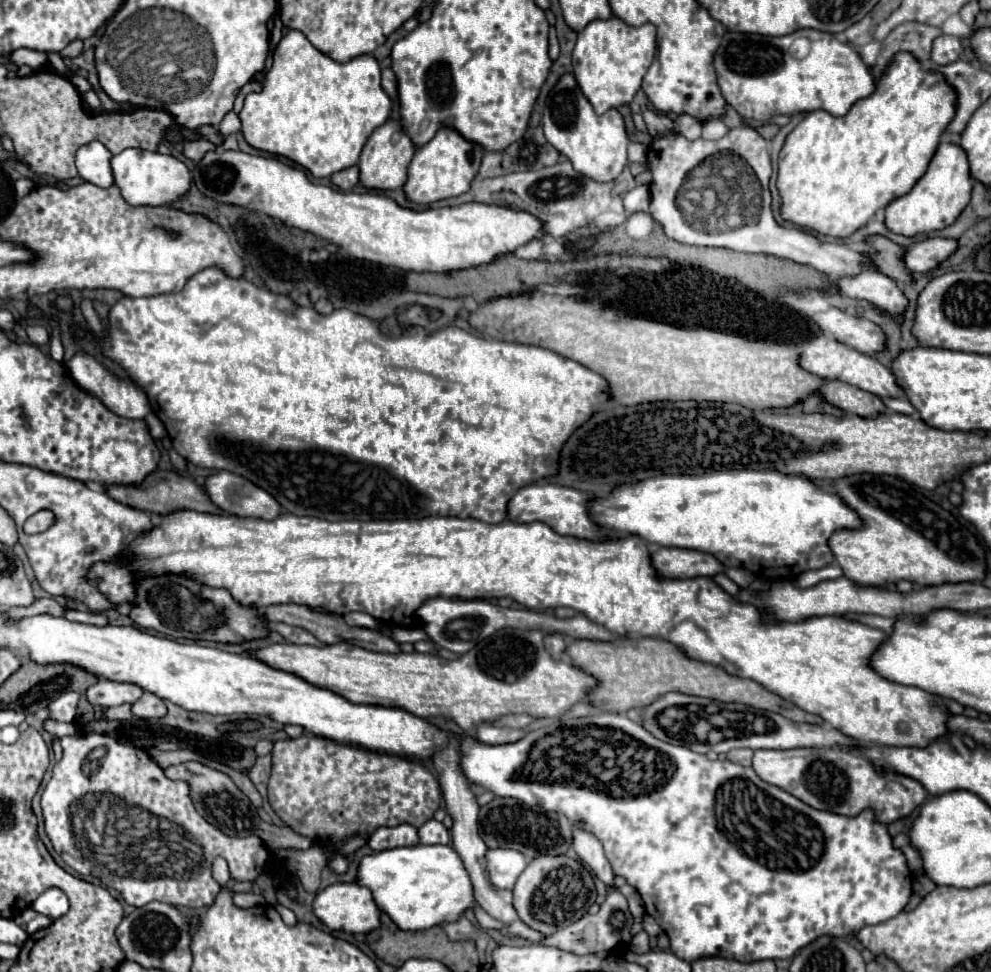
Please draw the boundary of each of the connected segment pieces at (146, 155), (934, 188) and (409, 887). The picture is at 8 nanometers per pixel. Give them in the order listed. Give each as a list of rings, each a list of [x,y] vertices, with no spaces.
[[[125,149],[123,153],[111,159],[111,167],[115,175],[115,185],[121,189],[123,199],[129,201],[129,205],[133,207],[169,205],[185,197],[191,189],[189,169],[185,167],[185,163],[181,163],[171,155],[161,155],[153,151],[141,151],[141,149]]]
[[[941,143],[925,171],[925,175],[915,183],[915,187],[899,197],[895,203],[889,203],[885,209],[885,227],[891,233],[903,237],[915,237],[921,233],[937,231],[949,227],[961,211],[967,207],[971,199],[971,177],[969,177],[969,163],[967,155],[959,145]]]
[[[449,845],[397,847],[363,857],[357,883],[369,887],[377,907],[405,931],[453,923],[475,903],[469,873],[459,853]]]

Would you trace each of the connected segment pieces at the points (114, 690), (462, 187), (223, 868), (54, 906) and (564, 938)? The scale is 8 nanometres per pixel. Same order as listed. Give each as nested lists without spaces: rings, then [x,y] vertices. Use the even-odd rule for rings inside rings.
[[[99,679],[95,685],[91,685],[85,691],[85,695],[87,695],[87,701],[91,705],[115,707],[115,705],[121,705],[121,703],[135,703],[143,695],[143,689],[139,685],[133,685],[133,683]]]
[[[439,129],[437,135],[427,145],[417,147],[417,151],[409,163],[407,183],[403,185],[405,197],[413,203],[431,205],[435,201],[457,197],[457,195],[465,193],[481,165],[481,155],[483,155],[483,149],[475,143],[465,141],[457,131]]]
[[[219,857],[217,861],[215,861],[215,865],[213,865],[213,877],[221,883],[221,885],[225,885],[227,881],[229,881],[229,873],[227,873],[227,863]]]
[[[53,887],[53,889],[47,889],[45,893],[41,893],[31,907],[37,913],[47,915],[49,919],[57,921],[57,919],[61,919],[69,911],[69,899],[65,897],[65,893],[61,889]]]
[[[611,889],[597,915],[585,915],[585,917],[581,917],[581,921],[575,921],[573,925],[565,927],[563,931],[545,935],[539,943],[547,945],[547,947],[569,951],[573,955],[591,955],[591,953],[597,955],[601,951],[611,951],[619,945],[629,945],[633,939],[631,927],[633,927],[633,915],[627,909],[627,899],[619,891]]]

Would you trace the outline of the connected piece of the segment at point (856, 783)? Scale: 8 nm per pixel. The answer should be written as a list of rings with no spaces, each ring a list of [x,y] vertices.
[[[757,749],[753,755],[753,771],[767,783],[777,785],[803,803],[821,809],[821,811],[831,811],[839,815],[857,815],[867,807],[875,807],[875,817],[881,823],[893,823],[899,817],[907,817],[917,805],[925,801],[925,789],[919,781],[899,775],[895,771],[877,771],[875,765],[861,753],[847,751],[847,749],[789,749],[789,751],[767,751],[767,749]]]

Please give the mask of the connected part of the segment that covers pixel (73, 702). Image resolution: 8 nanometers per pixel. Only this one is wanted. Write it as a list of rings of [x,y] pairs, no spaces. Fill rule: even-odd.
[[[69,691],[59,695],[55,701],[49,703],[49,715],[57,721],[65,723],[75,723],[77,719],[77,703],[79,703],[79,693]]]

